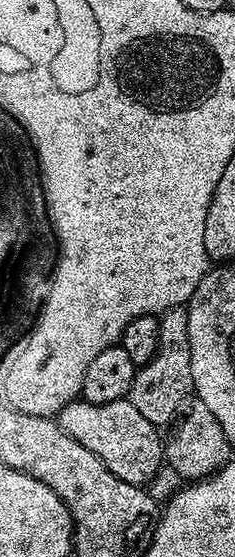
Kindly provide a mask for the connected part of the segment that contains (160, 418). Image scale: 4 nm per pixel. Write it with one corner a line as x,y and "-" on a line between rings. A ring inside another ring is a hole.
187,309
167,310
159,318
159,348
156,356
146,366
138,369
129,389
129,401
158,428
165,425
186,405
185,397
193,394
191,376
191,340
187,336
-
185,402
185,403
184,403
-
182,405
182,406
181,406
-
181,406
181,407
180,407

